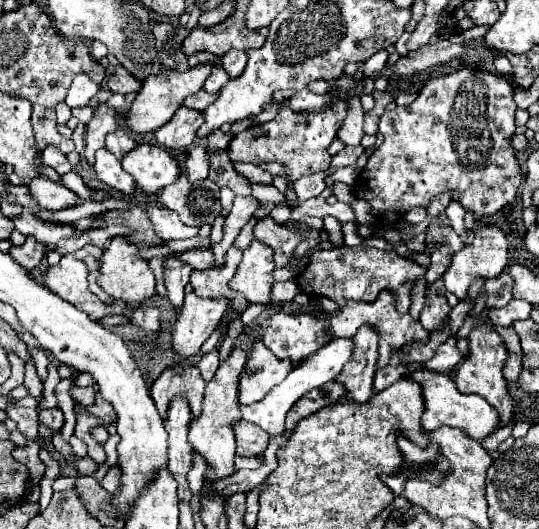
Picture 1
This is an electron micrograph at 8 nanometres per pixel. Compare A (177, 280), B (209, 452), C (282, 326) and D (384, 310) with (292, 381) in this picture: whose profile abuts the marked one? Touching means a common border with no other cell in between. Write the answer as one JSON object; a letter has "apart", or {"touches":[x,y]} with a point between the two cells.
{"A":"apart","B":{"touches":[239,411]},"C":{"touches":[313,353]},"D":{"touches":[342,337]}}

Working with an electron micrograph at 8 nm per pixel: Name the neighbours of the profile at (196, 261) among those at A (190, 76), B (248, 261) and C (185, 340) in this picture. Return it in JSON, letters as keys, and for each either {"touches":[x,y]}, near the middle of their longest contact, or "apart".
{"A":"apart","B":"apart","C":"apart"}

